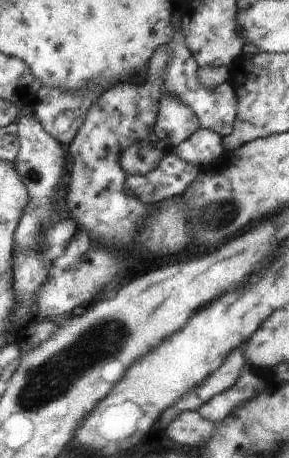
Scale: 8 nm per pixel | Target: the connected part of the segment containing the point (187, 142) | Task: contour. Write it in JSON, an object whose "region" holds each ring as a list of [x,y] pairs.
{"region":[[[203,127],[180,142],[173,150],[185,162],[198,167],[211,167],[213,161],[217,160],[223,151],[222,136]]]}

